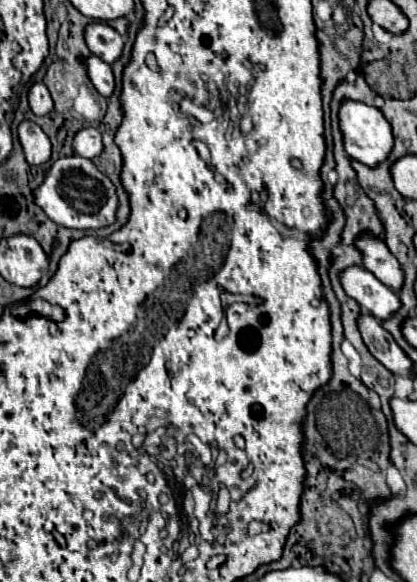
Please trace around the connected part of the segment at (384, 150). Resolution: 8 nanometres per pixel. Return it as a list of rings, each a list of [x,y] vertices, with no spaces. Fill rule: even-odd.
[[[345,101],[339,111],[339,123],[341,123],[341,131],[343,131],[345,151],[349,157],[353,157],[355,161],[359,161],[367,167],[377,167],[379,163],[383,163],[389,157],[389,153],[393,149],[393,133],[391,133],[389,121],[377,107],[357,103],[357,101]]]

